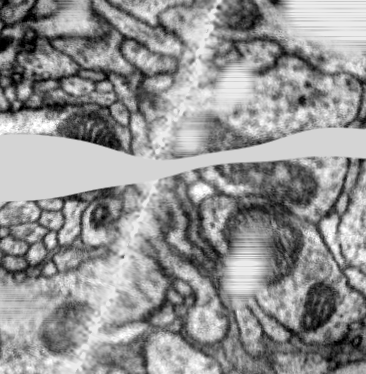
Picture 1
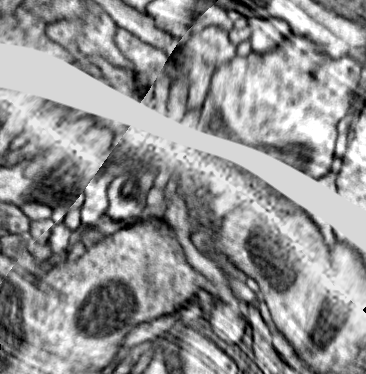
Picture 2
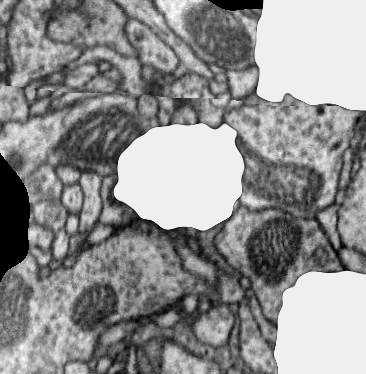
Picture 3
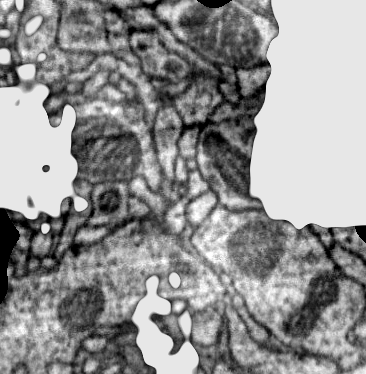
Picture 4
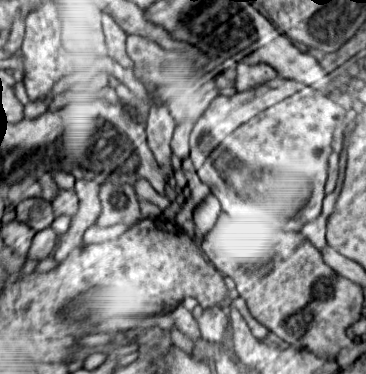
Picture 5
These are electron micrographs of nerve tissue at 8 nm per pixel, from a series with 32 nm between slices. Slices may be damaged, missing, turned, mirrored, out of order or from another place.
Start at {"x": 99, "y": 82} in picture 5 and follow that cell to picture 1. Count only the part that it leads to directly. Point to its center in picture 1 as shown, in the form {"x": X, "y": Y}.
{"x": 75, "y": 87}

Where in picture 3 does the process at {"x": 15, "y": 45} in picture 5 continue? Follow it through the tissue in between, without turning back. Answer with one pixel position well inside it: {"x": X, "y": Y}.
{"x": 4, "y": 8}

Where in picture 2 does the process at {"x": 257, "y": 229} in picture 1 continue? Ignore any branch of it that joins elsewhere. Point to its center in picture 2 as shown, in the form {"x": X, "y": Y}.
{"x": 310, "y": 288}

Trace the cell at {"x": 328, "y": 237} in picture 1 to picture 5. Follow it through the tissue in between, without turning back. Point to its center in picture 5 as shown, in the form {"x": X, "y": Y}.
{"x": 315, "y": 232}

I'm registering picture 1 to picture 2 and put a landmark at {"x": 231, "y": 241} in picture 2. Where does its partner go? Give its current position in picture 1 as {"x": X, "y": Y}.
{"x": 208, "y": 232}

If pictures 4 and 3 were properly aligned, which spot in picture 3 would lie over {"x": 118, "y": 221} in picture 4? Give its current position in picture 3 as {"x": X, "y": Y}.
{"x": 124, "y": 220}

